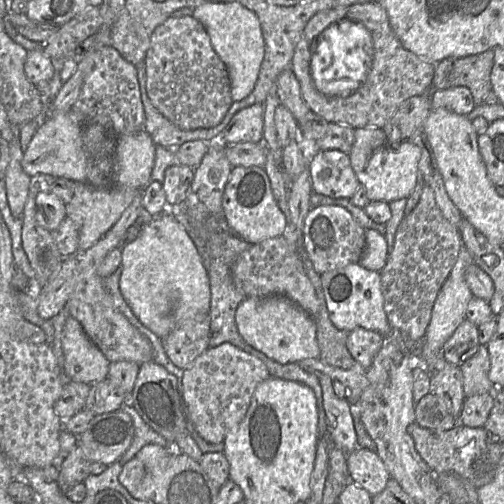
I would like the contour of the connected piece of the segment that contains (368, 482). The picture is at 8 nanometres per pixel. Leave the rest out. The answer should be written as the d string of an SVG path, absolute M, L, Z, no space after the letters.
M358 448L346 456L350 480L373 497L384 490L391 478L383 461L375 451Z

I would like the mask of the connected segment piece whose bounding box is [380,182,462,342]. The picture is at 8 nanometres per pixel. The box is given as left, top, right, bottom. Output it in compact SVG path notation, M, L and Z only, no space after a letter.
M424 182L418 205L404 216L398 226L392 252L381 273L381 286L384 297L384 311L392 328L412 341L424 341L427 328L432 318L432 311L443 284L450 275L459 252L462 239L458 226L451 224L438 208L433 190Z

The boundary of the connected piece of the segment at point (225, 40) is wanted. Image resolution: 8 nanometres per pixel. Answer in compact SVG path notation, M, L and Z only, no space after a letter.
M206 2L193 10L192 17L205 28L212 48L224 63L233 102L246 98L254 89L264 58L264 40L254 12L238 2Z

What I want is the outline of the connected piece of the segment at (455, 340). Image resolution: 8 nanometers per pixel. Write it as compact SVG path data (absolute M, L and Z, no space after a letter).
M465 319L443 347L445 360L460 368L476 353L479 345L477 327Z

